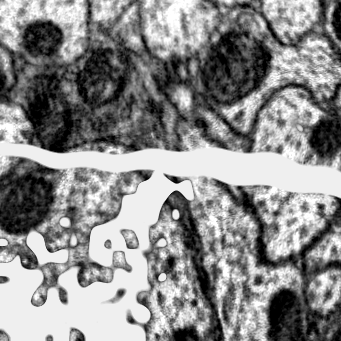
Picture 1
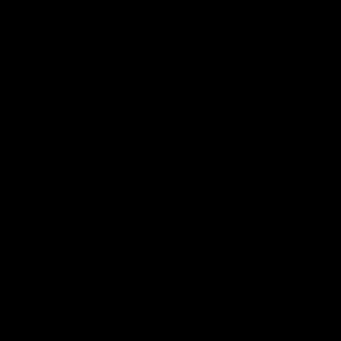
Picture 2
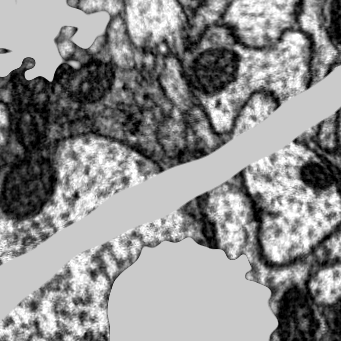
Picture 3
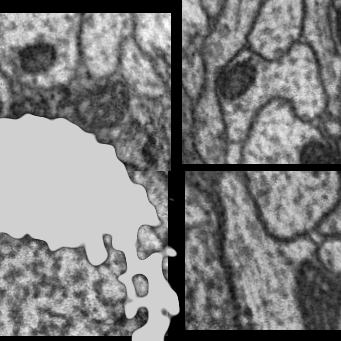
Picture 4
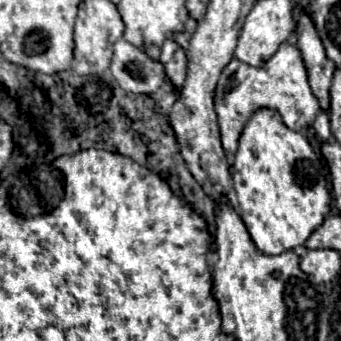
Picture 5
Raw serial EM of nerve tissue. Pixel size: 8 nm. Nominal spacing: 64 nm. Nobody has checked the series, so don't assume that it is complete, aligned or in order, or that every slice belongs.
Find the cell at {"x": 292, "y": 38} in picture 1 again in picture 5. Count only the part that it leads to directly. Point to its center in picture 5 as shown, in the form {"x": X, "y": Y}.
{"x": 270, "y": 23}

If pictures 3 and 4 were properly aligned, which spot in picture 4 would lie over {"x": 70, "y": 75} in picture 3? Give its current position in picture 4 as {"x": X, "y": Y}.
{"x": 79, "y": 98}

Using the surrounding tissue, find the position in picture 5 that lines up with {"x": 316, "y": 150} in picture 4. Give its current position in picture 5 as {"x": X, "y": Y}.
{"x": 306, "y": 164}

